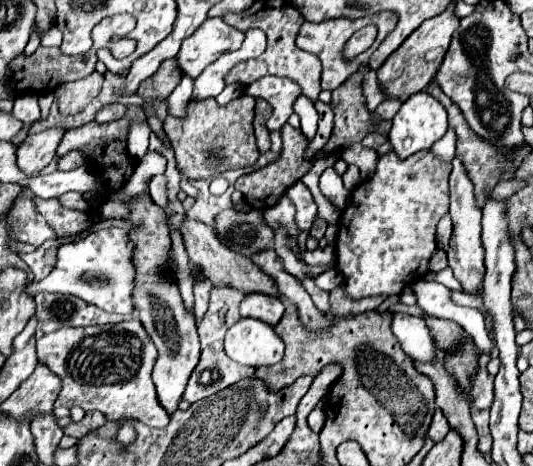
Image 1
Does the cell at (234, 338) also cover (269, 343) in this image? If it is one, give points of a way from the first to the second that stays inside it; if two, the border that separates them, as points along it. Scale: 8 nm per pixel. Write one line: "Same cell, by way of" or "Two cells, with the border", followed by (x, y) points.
Same cell, by way of (252, 344)

